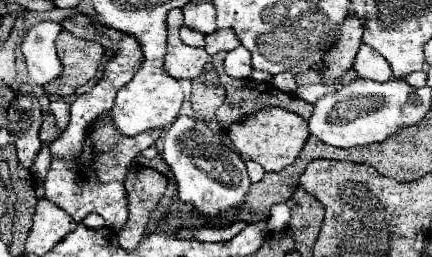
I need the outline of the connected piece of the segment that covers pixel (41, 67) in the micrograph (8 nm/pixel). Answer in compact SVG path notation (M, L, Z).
M40 22L38 26L30 28L22 40L22 52L26 56L30 78L38 86L46 86L62 76L62 62L58 60L54 48L54 40L60 30L62 26L56 22Z

